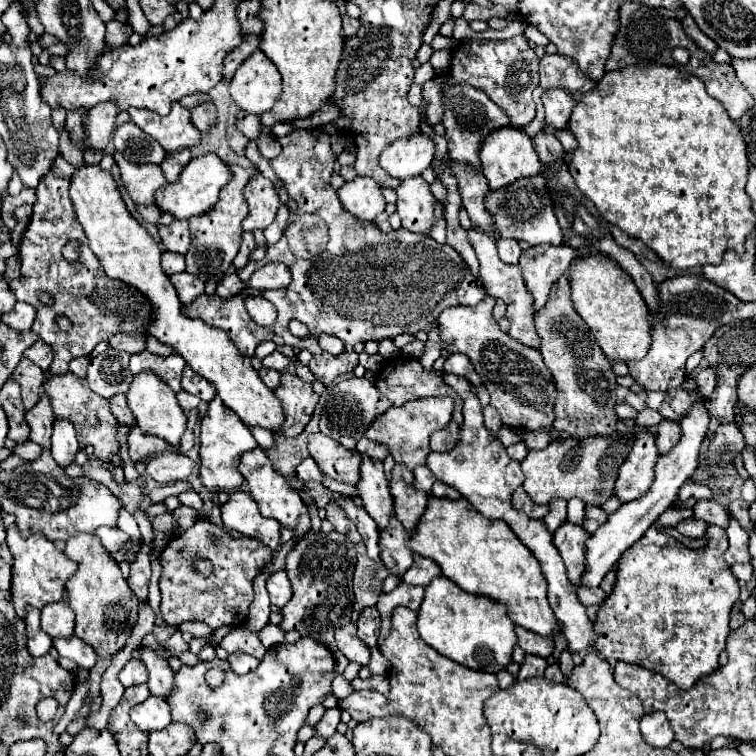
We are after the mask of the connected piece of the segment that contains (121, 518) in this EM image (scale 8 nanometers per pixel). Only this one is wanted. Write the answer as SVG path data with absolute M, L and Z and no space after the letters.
M120 509L120 515L118 515L118 527L120 527L124 533L128 533L128 535L132 535L132 537L136 537L136 539L140 539L138 523L134 521L132 513L128 513L126 509Z

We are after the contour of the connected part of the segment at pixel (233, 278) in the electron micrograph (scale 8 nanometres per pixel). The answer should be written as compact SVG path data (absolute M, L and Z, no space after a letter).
M232 273L232 275L224 277L224 279L218 283L216 293L218 293L220 297L232 297L232 295L242 293L242 289L244 289L244 287L246 287L246 285L238 279L238 275L236 275L236 273Z

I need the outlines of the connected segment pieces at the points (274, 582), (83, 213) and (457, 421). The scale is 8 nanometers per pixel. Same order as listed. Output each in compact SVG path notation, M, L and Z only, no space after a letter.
M278 571L278 573L270 575L266 581L266 587L270 593L272 605L276 605L278 609L282 609L292 599L292 587L290 587L286 571Z
M98 165L78 167L72 175L70 197L74 201L74 211L78 223L84 229L88 245L100 259L106 275L110 279L124 281L150 301L154 317L148 333L160 343L172 347L198 375L214 383L224 405L232 409L246 425L260 425L270 431L278 429L284 421L282 407L276 395L262 383L262 379L250 365L250 359L240 355L240 351L230 343L230 337L222 329L210 327L202 319L190 319L182 313L178 293L160 267L162 251L158 243L148 235L148 231L128 213L116 189L114 177L102 171Z
M454 399L454 415L452 421L430 439L432 451L452 451L460 441L460 425L462 425L462 399Z

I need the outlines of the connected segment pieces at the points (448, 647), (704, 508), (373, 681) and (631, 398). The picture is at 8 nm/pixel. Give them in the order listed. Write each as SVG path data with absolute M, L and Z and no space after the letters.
M444 575L432 579L426 587L426 595L418 611L418 633L444 657L464 667L488 673L506 669L512 661L512 649L516 645L514 623L506 615L506 607L488 597L462 591Z
M700 499L696 505L694 505L694 517L696 519L702 519L706 523L712 523L712 525L718 525L722 529L728 527L730 523L730 513L716 501L706 501L706 499Z
M372 675L370 679L352 679L350 681L350 685L356 689L356 691L360 691L360 689L374 689L374 691L380 691L380 693L388 693L388 689L390 689L390 685L388 685L388 679L384 677L384 675Z
M628 393L628 395L624 397L624 403L632 405L636 411L642 411L642 409L646 409L644 399L646 399L646 393Z

